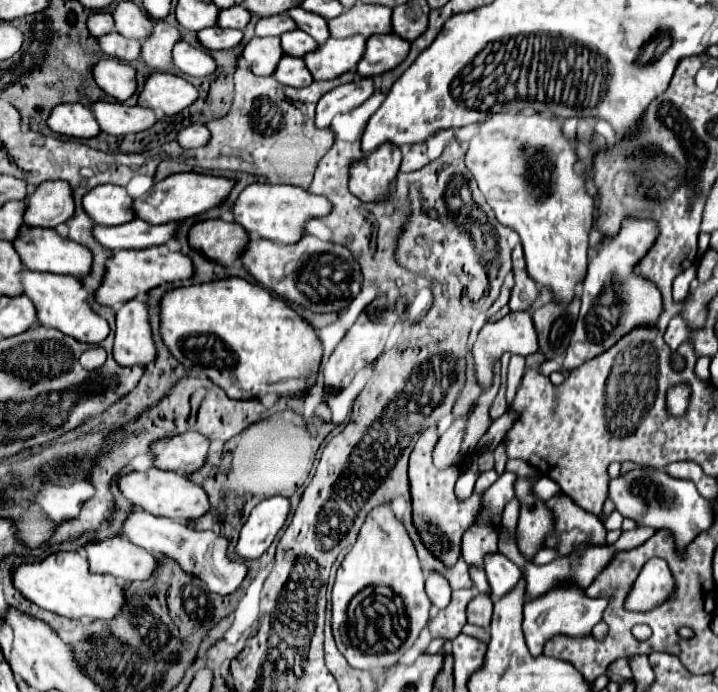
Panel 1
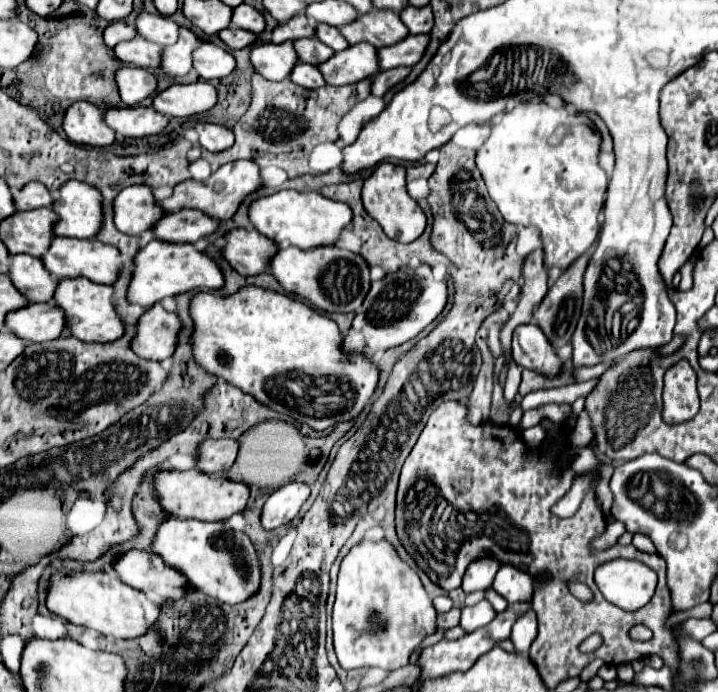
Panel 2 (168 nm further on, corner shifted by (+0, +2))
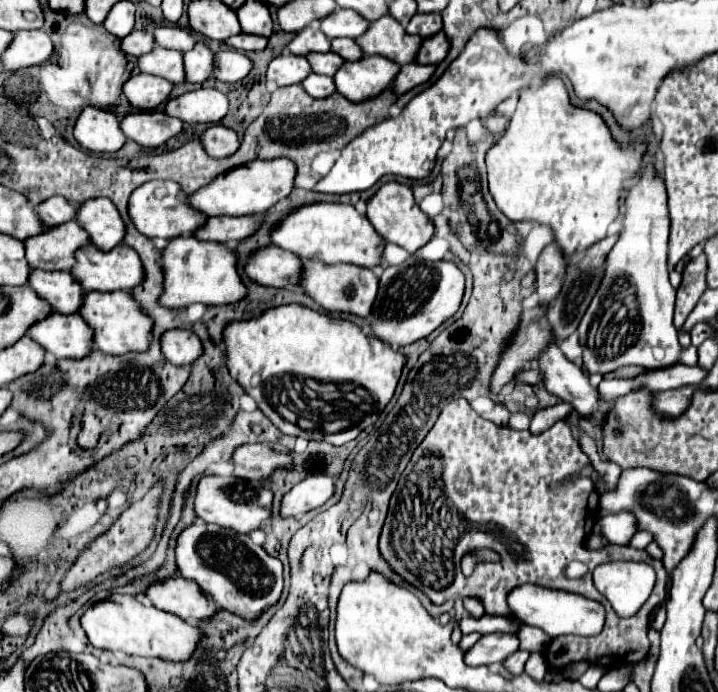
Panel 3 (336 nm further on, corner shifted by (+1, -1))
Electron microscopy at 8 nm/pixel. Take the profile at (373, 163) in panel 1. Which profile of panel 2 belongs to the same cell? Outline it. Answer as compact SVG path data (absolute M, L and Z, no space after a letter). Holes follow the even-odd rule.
M381 163L375 167L371 177L363 185L363 207L381 225L389 239L399 243L411 243L423 235L427 227L427 217L421 207L409 197L405 183L405 167L393 163Z

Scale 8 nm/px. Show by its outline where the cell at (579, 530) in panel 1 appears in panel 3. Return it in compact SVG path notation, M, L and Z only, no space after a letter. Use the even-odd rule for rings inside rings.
M456 398L456 400L452 400L450 404L444 406L444 410L440 412L440 416L438 416L438 420L436 420L436 424L432 426L432 430L426 434L426 438L422 440L422 444L420 444L420 446L416 448L416 452L412 454L412 458L410 458L410 462L408 462L408 466L406 466L406 470L404 470L400 482L398 482L398 490L404 492L404 494L402 494L404 498L400 498L400 494L396 494L396 502L390 504L390 506L394 506L394 510L390 510L390 512L400 514L400 518L396 518L396 520L386 520L386 524L384 524L384 528L382 528L382 536L380 536L380 552L382 552L382 556L392 564L392 568L394 568L406 582L418 586L434 604L444 604L446 600L464 598L464 596L476 596L476 598L480 598L480 600L484 602L484 608L486 608L488 614L508 616L508 614L510 614L510 608L508 608L508 604L506 604L506 594L508 594L508 590L512 590L512 588L516 588L516 586L520 586L520 584L530 584L530 582L536 584L536 586L552 588L552 590L564 590L564 592L582 594L582 596L586 596L586 598L590 598L590 600L600 602L600 604L606 608L606 630L602 630L604 636L590 636L590 638L574 636L574 644L548 644L546 650L544 650L544 654L546 654L548 664L550 664L554 670L562 670L564 666L568 666L568 664L572 664L572 662L580 662L580 660L586 660L586 662L592 662L592 664L602 664L602 666L612 666L612 668L630 666L630 664L636 664L636 662L642 662L642 660L646 660L646 656L648 656L648 652L650 652L650 640L648 640L650 616L652 616L654 608L660 606L660 604L666 600L666 592L668 592L668 572L664 570L664 566L662 566L660 560L652 560L652 558L650 558L646 552L642 552L642 550L634 550L634 548L612 548L612 554L608 552L606 560L596 560L596 554L594 554L594 552L588 552L588 550L584 548L584 542L586 542L586 538L590 536L592 526L594 526L594 516L598 514L598 494L596 494L596 490L594 490L592 480L590 480L588 476L580 476L580 478L576 478L574 482L568 482L568 484L562 484L562 486L556 486L556 488L550 488L550 484L552 484L552 482L560 482L560 480L564 480L564 478L570 478L570 476L578 474L584 466L590 466L590 464L592 464L592 462L590 462L590 458L584 454L580 442L572 436L572 430L570 430L562 420L556 422L550 430L532 436L528 430L518 432L518 430L512 430L512 428L496 426L496 424L492 424L490 420L484 420L482 416L478 416L478 414L470 408L470 404L468 404L464 398ZM480 546L498 552L498 554L500 554L500 562L482 562L482 564L478 564L478 566L474 568L474 574L472 574L470 578L466 578L466 576L462 574L462 570L460 570L460 558L462 558L462 554L466 554L468 550L474 550L474 548L480 548ZM572 560L584 562L584 564L588 566L588 574L582 576L582 578L576 578L576 580L564 578L564 576L562 576L562 570L564 570L564 566L566 566L568 562L572 562ZM610 560L644 560L644 562L648 562L648 564L654 566L654 570L656 570L656 574L658 574L658 578L660 578L660 582L656 582L656 588L654 588L654 592L650 594L648 602L646 602L632 618L628 618L628 620L618 618L616 612L612 610L612 606L608 606L608 600L602 598L600 592L592 586L592 570L596 568L596 564L610 562Z

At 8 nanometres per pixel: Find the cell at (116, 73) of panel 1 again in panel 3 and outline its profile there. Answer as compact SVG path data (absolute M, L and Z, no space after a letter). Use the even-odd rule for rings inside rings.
M136 74L130 76L124 84L124 94L128 102L138 110L154 110L164 100L168 100L168 94L172 90L172 82L154 76L154 74Z

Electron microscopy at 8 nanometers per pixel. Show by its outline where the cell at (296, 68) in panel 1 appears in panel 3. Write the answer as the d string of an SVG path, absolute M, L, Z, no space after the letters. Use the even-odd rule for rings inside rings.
M310 72L310 74L302 80L302 86L304 86L304 90L306 90L308 94L312 94L314 98L324 98L324 96L328 96L328 94L332 94L332 92L336 90L332 78L320 76L320 74L314 74L314 72Z

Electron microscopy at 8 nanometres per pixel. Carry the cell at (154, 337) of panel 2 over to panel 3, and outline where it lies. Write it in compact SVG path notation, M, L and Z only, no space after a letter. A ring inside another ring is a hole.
M174 328L174 330L166 330L160 336L160 350L164 352L164 358L168 362L172 362L174 366L182 366L196 360L200 356L202 346L200 346L200 338L192 330Z

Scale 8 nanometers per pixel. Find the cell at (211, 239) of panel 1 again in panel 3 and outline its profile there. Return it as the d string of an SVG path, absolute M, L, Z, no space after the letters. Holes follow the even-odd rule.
M262 246L250 254L244 272L256 284L282 288L298 284L300 266L302 260L296 254L280 250L278 246Z

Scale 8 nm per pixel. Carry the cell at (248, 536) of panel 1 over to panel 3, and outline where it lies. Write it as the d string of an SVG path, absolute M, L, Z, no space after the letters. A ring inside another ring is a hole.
M308 476L306 480L298 482L290 492L282 496L280 516L300 518L308 510L322 506L334 492L334 478L330 476Z

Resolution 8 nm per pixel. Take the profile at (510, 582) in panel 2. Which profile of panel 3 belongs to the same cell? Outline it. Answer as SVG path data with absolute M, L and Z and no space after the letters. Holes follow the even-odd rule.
M524 584L508 592L508 606L522 622L536 626L551 638L563 635L596 636L604 626L604 608L602 604L588 600L580 594L548 590L534 584Z

